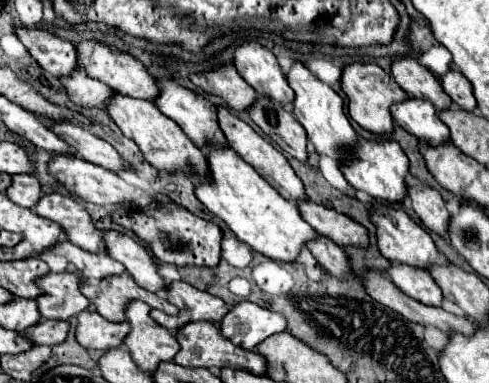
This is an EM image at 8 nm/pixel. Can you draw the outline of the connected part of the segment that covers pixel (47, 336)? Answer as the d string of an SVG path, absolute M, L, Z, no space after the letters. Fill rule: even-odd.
M43 319L37 325L31 325L29 329L25 329L23 333L35 345L57 345L57 343L65 341L67 331L69 331L67 321L47 321L47 319Z

